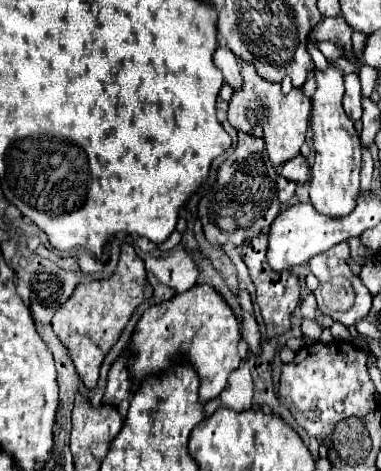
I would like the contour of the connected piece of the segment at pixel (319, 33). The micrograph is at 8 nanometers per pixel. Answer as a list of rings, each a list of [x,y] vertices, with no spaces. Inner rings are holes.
[[[341,16],[337,18],[325,18],[321,24],[317,24],[313,30],[311,30],[311,38],[313,40],[327,40],[327,42],[333,42],[335,46],[343,48],[345,52],[351,52],[351,34],[353,30],[345,24],[345,20]]]

